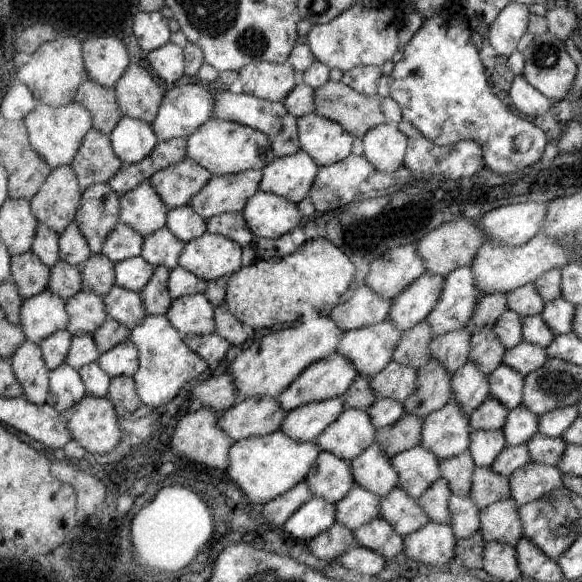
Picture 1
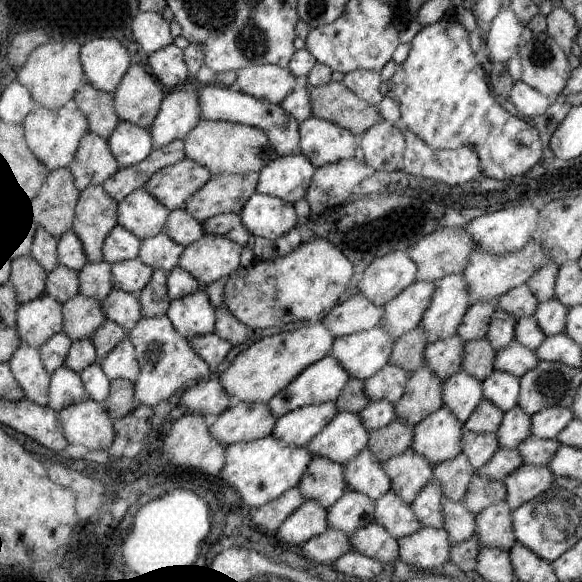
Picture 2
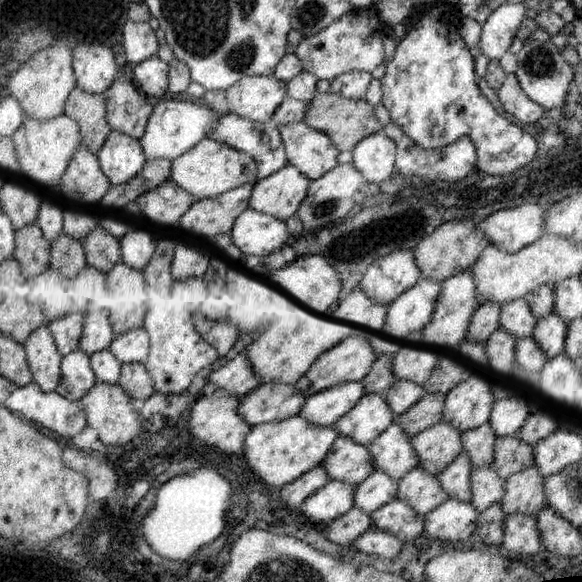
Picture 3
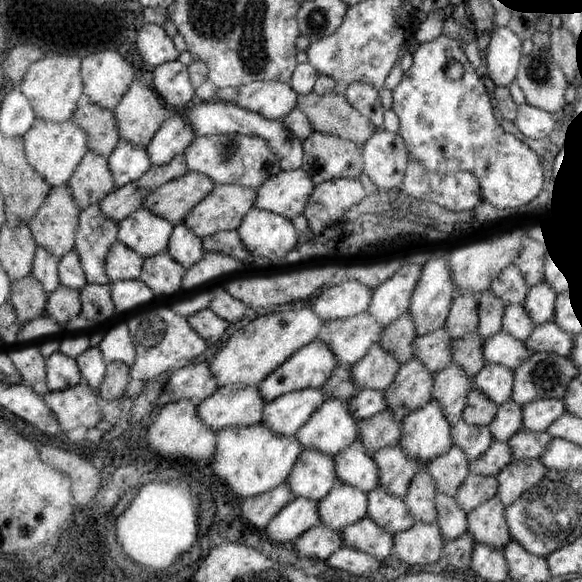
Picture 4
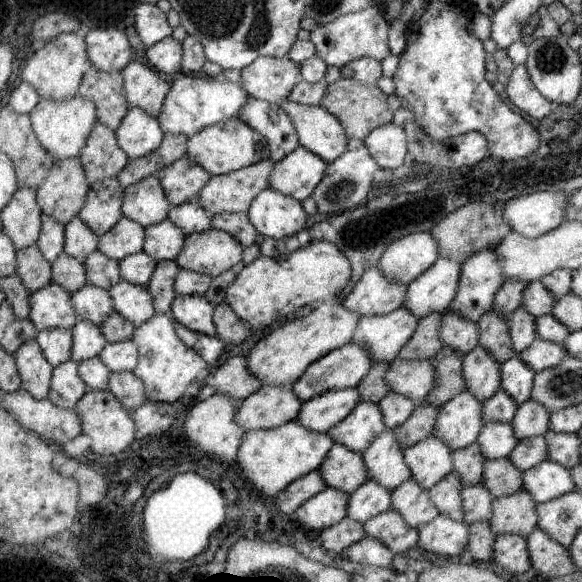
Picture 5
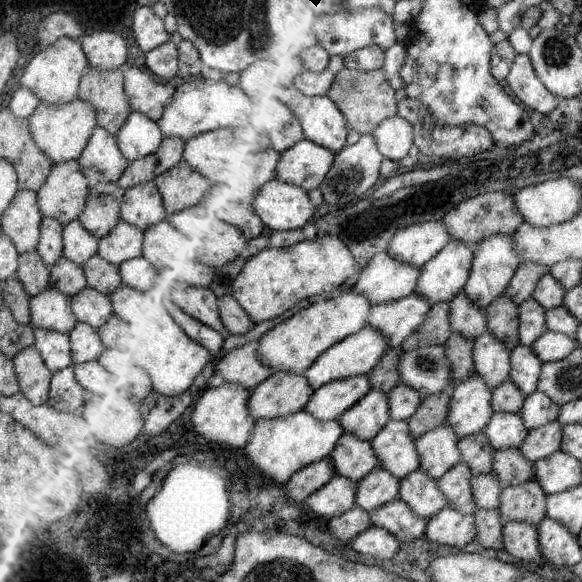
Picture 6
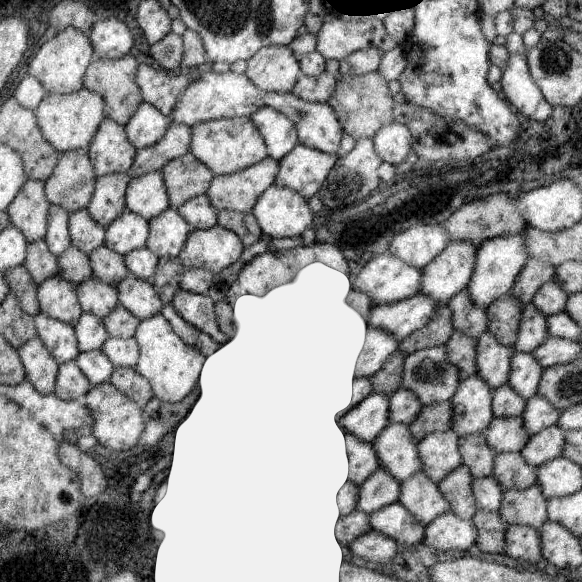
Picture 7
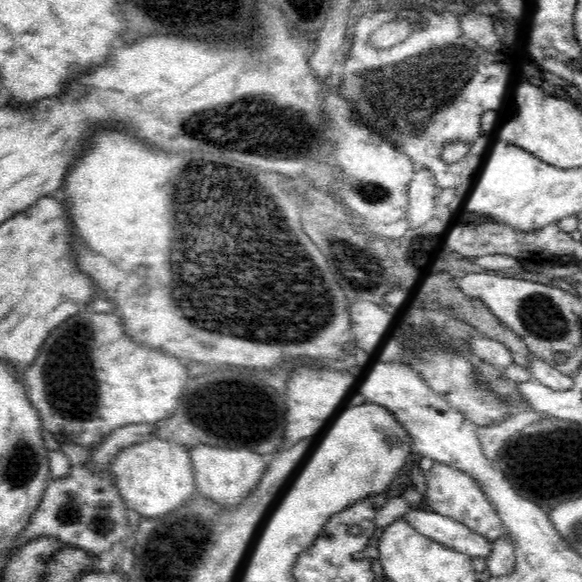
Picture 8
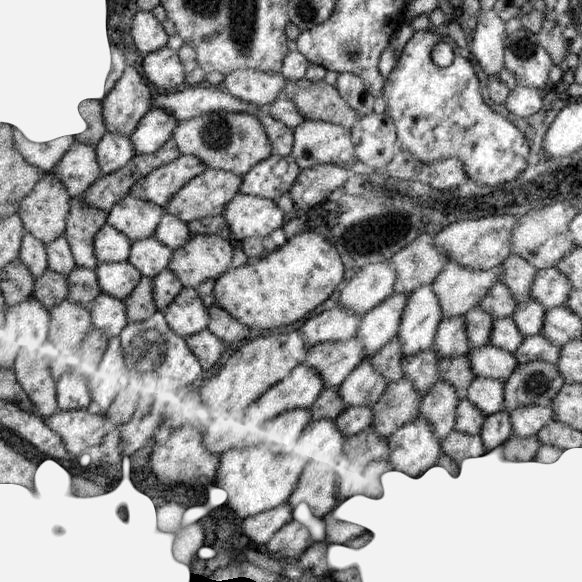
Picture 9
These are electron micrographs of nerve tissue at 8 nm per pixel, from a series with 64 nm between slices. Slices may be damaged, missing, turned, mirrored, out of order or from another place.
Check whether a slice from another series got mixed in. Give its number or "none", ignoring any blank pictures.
8

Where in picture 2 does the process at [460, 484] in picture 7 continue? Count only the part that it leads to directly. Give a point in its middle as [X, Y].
[428, 504]

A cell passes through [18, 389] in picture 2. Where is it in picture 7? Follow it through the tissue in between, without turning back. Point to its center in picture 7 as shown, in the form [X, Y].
[9, 368]

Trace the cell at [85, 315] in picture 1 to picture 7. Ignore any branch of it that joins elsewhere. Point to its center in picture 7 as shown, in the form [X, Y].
[95, 296]

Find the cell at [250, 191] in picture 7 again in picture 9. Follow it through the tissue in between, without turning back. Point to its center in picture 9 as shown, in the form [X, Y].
[207, 195]

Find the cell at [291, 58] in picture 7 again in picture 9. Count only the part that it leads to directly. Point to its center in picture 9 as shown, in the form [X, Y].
[260, 88]

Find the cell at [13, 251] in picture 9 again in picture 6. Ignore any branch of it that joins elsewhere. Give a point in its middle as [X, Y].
[21, 222]

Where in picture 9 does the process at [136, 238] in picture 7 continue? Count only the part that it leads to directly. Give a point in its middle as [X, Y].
[111, 246]

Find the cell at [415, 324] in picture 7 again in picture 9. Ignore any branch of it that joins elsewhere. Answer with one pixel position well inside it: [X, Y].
[334, 361]

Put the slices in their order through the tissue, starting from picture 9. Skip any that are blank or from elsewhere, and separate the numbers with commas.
9, 4, 2, 1, 3, 5, 6, 7

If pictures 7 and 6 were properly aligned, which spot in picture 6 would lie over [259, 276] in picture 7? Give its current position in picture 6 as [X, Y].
[263, 269]

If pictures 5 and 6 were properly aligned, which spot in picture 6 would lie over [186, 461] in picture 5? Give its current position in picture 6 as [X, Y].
[190, 454]

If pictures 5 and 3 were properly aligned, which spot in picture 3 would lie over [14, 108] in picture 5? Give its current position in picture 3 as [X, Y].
[0, 126]

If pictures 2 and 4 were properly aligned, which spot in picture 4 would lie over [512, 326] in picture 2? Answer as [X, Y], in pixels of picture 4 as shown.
[509, 311]

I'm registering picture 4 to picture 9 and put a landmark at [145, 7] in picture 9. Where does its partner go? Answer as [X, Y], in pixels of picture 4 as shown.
[154, 22]

